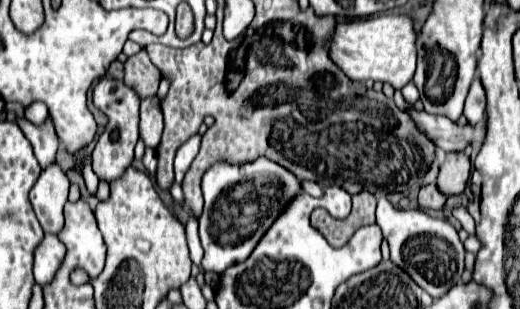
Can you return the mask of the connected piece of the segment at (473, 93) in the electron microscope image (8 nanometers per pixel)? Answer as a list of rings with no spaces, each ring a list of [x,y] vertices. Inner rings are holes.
[[[476,77],[470,85],[470,93],[466,97],[466,107],[464,107],[464,115],[468,119],[468,123],[480,123],[484,119],[484,111],[486,111],[486,91],[482,87],[480,77]]]

